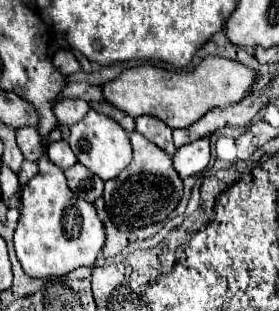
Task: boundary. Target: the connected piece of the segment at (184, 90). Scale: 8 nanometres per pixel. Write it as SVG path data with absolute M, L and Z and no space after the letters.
M206 57L194 71L168 71L154 65L124 69L116 79L102 85L104 99L130 117L152 115L164 121L170 129L194 125L214 107L224 109L240 101L254 83L254 71L222 57Z

